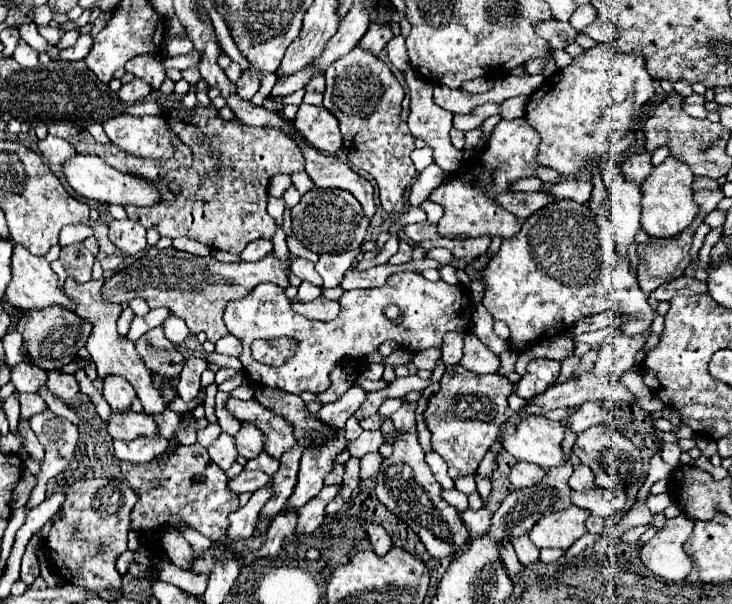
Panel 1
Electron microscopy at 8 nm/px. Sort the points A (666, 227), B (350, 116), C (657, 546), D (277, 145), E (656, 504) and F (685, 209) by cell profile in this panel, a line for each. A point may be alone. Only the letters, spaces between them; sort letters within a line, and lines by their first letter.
A F
B
C
D
E

